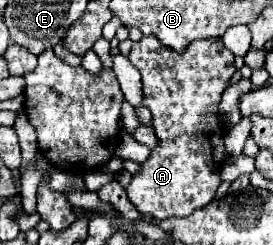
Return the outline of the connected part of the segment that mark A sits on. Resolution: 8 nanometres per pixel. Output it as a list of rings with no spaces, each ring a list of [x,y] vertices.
[[[144,35],[132,45],[128,55],[142,73],[144,105],[154,119],[154,133],[160,139],[158,151],[152,151],[142,171],[132,177],[126,193],[140,213],[152,213],[156,219],[190,217],[196,209],[208,205],[220,181],[220,167],[226,161],[218,121],[218,103],[234,75],[234,55],[226,51],[220,39],[192,41],[184,53],[170,51],[156,35]]]

